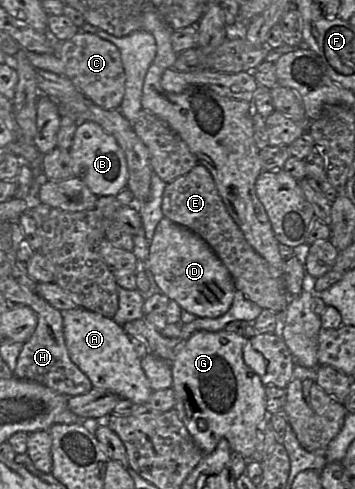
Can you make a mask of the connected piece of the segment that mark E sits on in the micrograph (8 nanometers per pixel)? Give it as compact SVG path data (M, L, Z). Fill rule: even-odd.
M200 162L188 173L166 183L162 205L165 217L200 236L228 269L235 289L262 309L284 312L289 295L282 280L274 278L266 260L246 241L228 213L209 170Z

